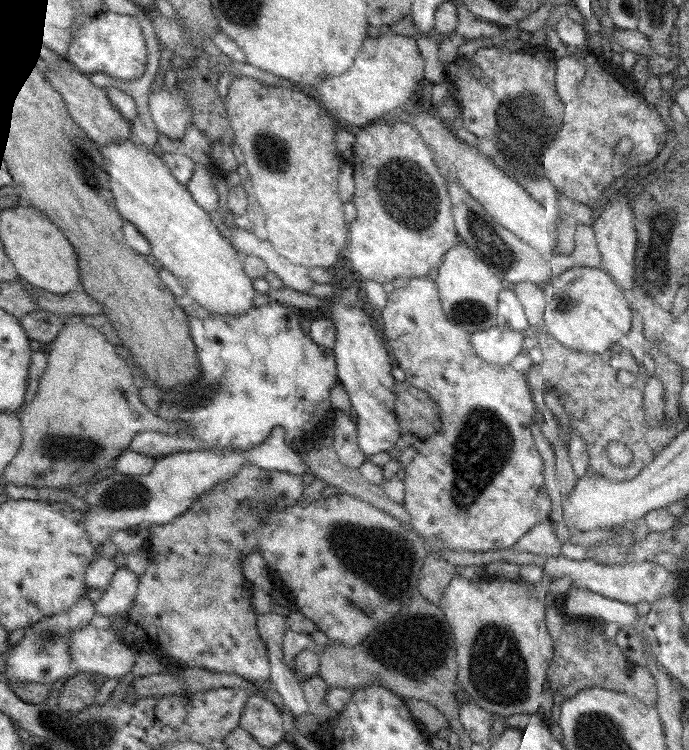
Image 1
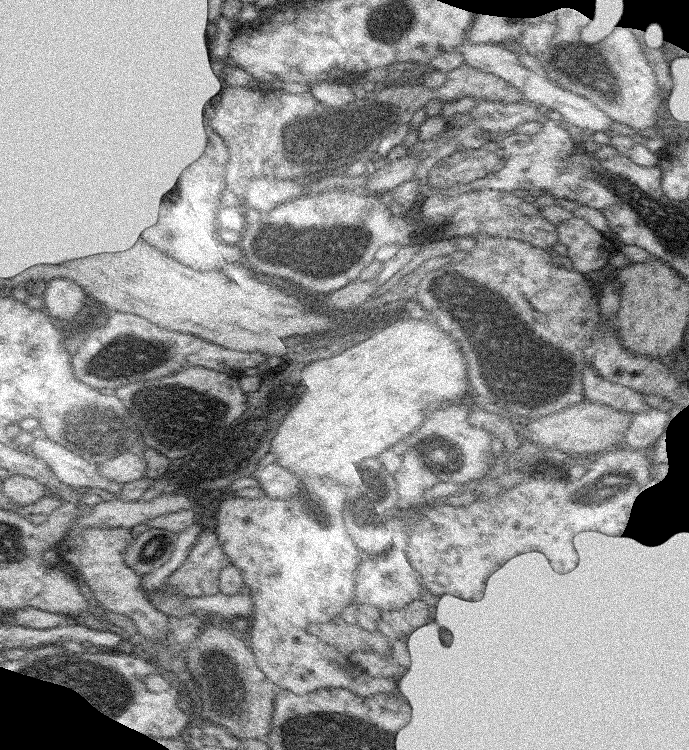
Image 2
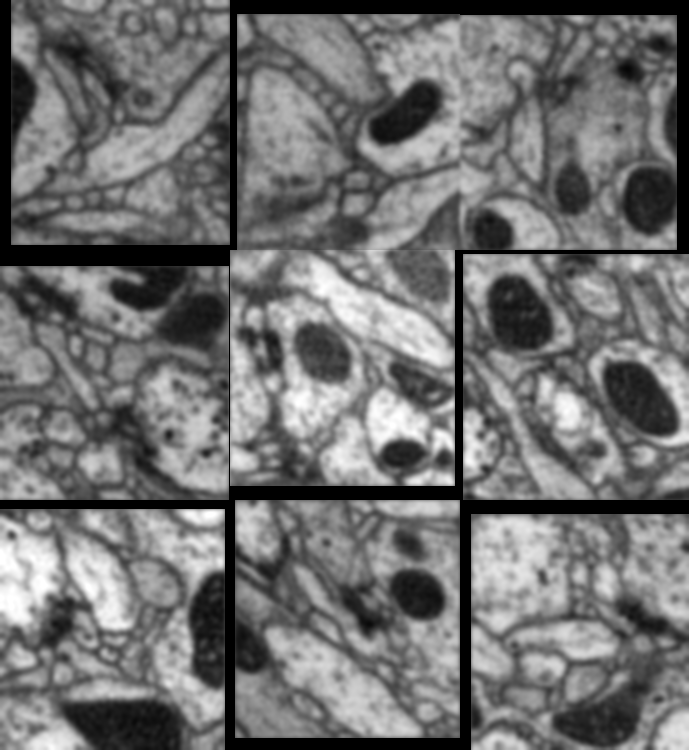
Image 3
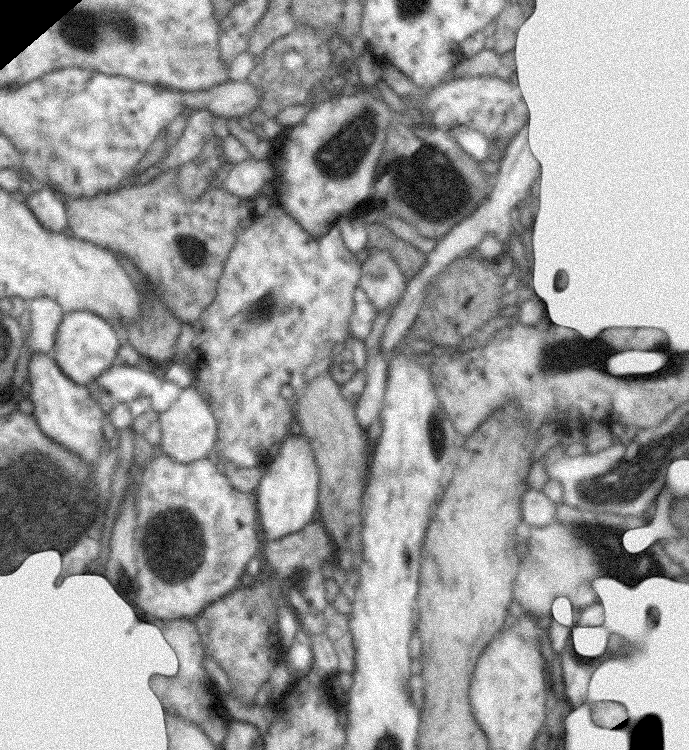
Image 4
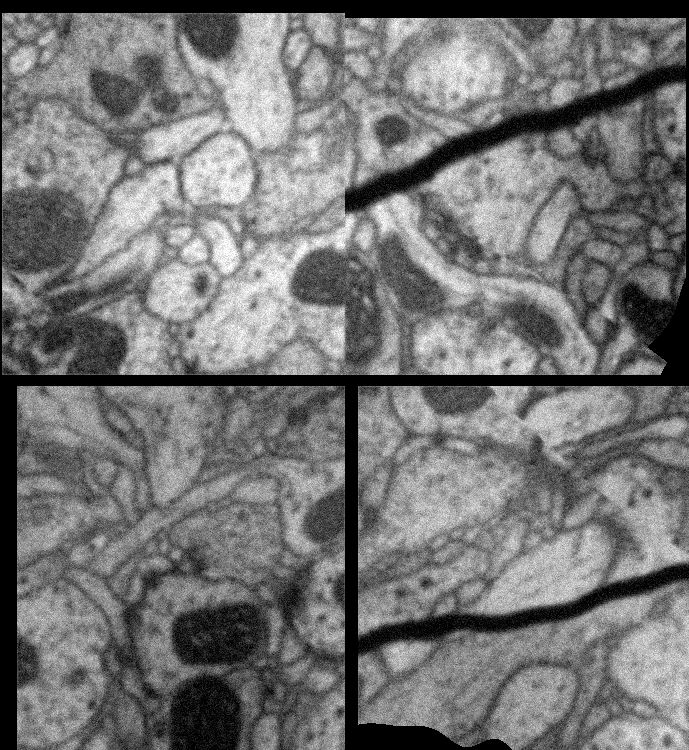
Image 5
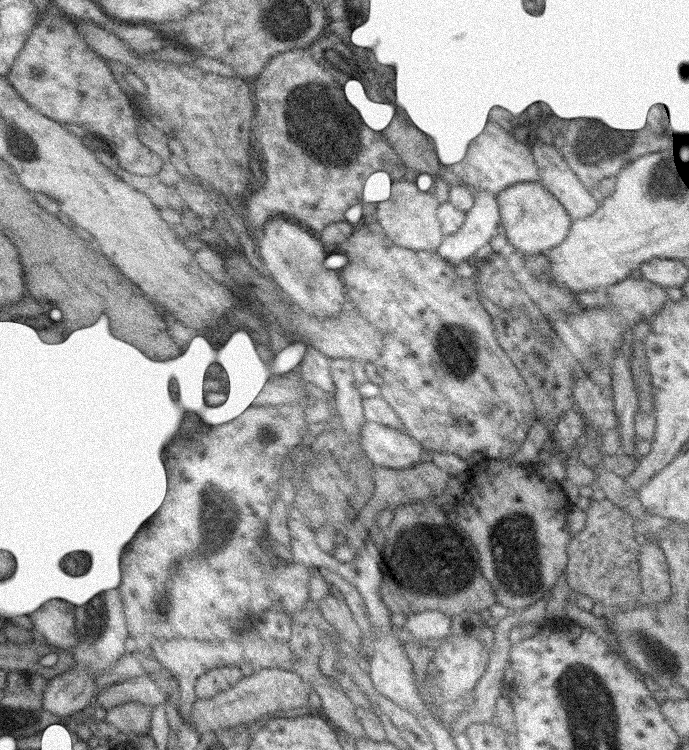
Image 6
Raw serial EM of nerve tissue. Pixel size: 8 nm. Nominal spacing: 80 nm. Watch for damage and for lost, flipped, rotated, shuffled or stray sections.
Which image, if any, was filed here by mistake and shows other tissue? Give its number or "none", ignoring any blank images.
2

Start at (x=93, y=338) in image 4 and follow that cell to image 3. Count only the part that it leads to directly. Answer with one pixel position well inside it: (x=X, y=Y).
(x=510, y=237)

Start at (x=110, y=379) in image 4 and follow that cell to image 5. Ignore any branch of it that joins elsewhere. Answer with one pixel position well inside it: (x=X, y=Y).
(x=227, y=255)

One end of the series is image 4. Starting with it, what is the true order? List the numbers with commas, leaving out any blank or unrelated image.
4, 6, 5, 1, 3

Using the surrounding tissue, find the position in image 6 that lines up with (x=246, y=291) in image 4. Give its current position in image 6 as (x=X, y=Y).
(x=478, y=376)

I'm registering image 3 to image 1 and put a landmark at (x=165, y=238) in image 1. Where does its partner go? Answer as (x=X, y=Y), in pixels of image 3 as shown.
(x=332, y=700)

